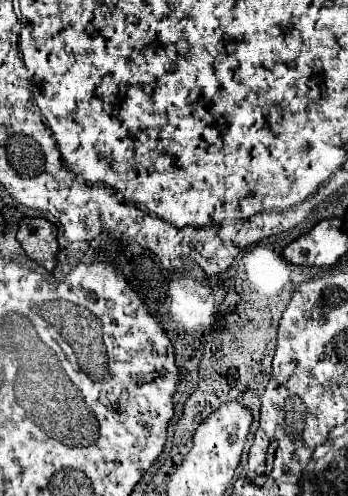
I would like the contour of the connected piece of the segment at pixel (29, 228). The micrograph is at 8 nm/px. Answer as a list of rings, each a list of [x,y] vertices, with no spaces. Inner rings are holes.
[[[24,217],[20,221],[16,239],[30,259],[40,263],[46,271],[52,271],[56,267],[56,253],[58,253],[56,233],[58,233],[56,225],[52,225],[48,219]]]

